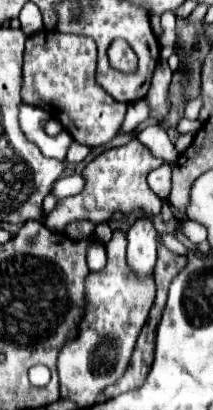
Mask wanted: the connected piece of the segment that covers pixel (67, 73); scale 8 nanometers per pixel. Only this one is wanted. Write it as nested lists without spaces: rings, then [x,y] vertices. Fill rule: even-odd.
[[[42,30],[28,36],[22,68],[21,98],[50,110],[70,136],[90,148],[110,142],[126,116],[126,104],[116,102],[106,90],[96,84],[96,44],[92,38]]]

